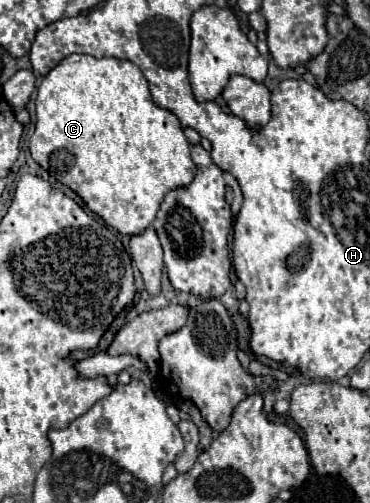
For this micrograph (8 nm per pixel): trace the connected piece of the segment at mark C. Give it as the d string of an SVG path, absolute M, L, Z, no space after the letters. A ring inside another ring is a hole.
M68 55L66 59L62 59L42 79L42 83L38 87L38 99L36 99L36 131L34 131L32 139L30 139L30 153L32 153L34 161L40 167L44 167L56 181L60 181L62 185L66 185L68 189L72 189L84 201L84 205L92 213L96 213L98 217L102 217L106 221L106 225L114 227L118 233L128 235L128 237L134 237L134 235L146 231L146 227L150 227L152 221L156 219L156 211L158 211L164 195L168 191L178 189L178 187L190 185L192 179L194 179L194 175L196 175L196 165L190 159L190 143L188 143L188 139L182 133L180 121L170 111L160 109L152 101L152 95L150 95L150 89L148 89L148 81L146 81L146 77L142 75L142 71L134 63L122 61L122 59L110 59L110 57L96 59L92 55Z

